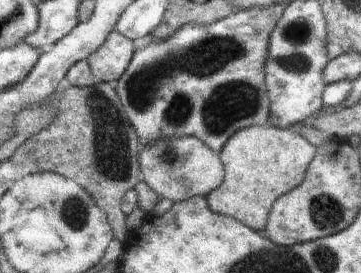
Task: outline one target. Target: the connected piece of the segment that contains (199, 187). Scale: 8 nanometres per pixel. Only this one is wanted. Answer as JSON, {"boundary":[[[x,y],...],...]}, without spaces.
{"boundary":[[[194,137],[167,138],[142,145],[139,163],[143,174],[142,181],[155,191],[159,198],[172,199],[174,202],[193,196],[206,196],[210,191],[217,189],[224,180],[220,155]]]}

